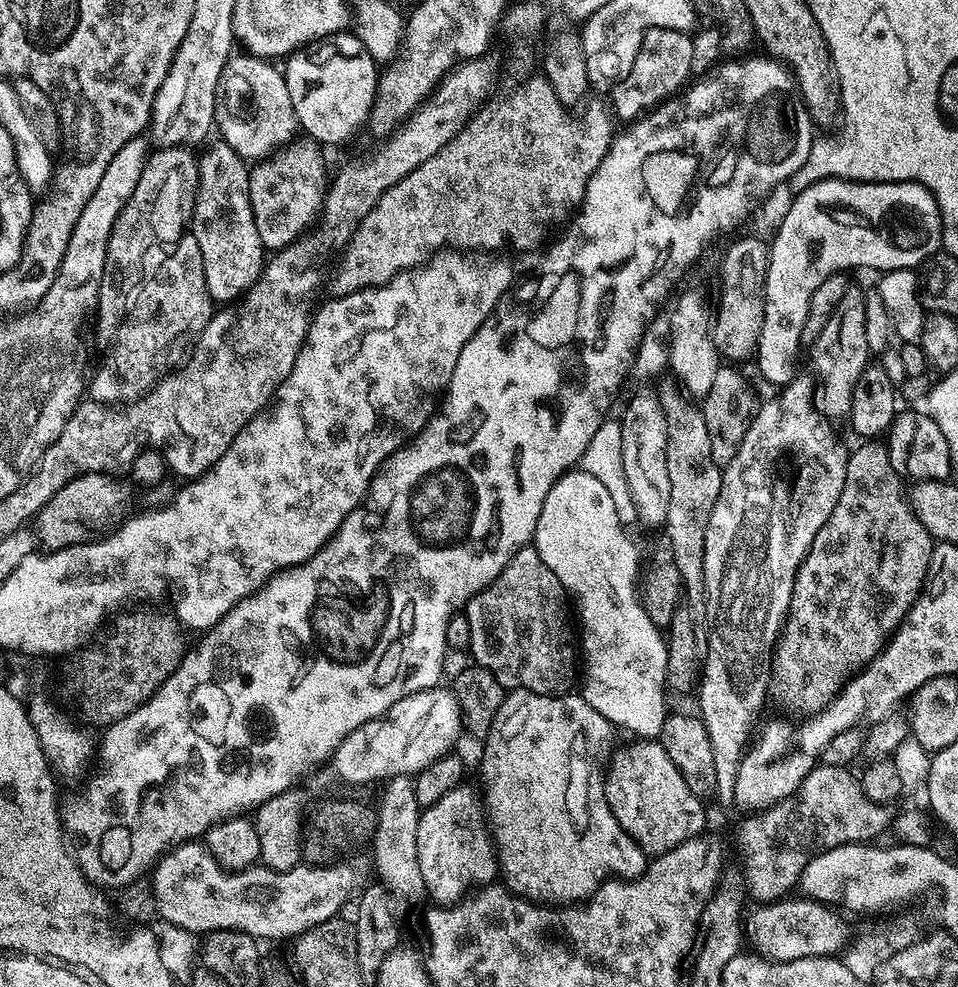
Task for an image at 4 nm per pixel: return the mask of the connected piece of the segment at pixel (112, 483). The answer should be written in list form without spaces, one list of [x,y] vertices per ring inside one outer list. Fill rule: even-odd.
[[[91,472],[66,482],[66,486],[62,486],[62,490],[58,490],[58,494],[54,494],[54,498],[50,498],[50,502],[46,502],[46,506],[42,506],[42,510],[34,517],[34,530],[39,543],[48,550],[69,548],[75,544],[87,544],[115,529],[129,515],[128,503],[132,500],[131,486],[120,479],[124,478],[110,472]]]

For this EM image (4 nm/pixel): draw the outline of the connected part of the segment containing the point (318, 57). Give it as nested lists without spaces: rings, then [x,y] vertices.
[[[337,34],[317,40],[315,44],[305,44],[287,57],[283,65],[286,90],[290,90],[290,102],[294,102],[294,114],[297,125],[305,137],[311,138],[321,146],[340,144],[348,140],[360,127],[369,123],[372,115],[372,103],[376,97],[378,83],[378,65],[370,58],[366,46],[355,34]]]

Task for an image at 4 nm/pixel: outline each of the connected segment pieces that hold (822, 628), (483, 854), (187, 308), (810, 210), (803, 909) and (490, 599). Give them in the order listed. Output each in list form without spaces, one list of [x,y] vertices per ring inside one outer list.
[[[877,438],[858,444],[848,454],[842,494],[794,578],[788,619],[772,654],[771,691],[780,695],[782,703],[808,712],[804,714],[825,708],[846,681],[884,651],[884,645],[920,597],[934,547],[931,534],[912,510],[905,481],[890,462],[887,443]]]
[[[462,782],[454,790],[442,794],[438,802],[434,802],[420,814],[417,832],[418,865],[422,870],[422,882],[424,891],[430,897],[433,896],[435,903],[447,906],[461,899],[469,890],[477,886],[487,886],[497,879],[498,876],[498,853],[490,831],[490,825],[486,819],[486,809],[481,793],[476,792]]]
[[[190,234],[179,237],[176,249],[164,260],[164,265],[139,289],[134,303],[129,307],[128,318],[123,320],[116,331],[116,339],[107,345],[108,353],[96,368],[88,384],[87,395],[105,406],[123,406],[134,403],[164,379],[169,372],[180,367],[195,345],[200,331],[208,325],[214,311],[214,301],[204,288],[202,250]]]
[[[820,180],[816,184],[810,185],[806,190],[795,193],[791,197],[792,205],[784,212],[784,217],[780,220],[780,225],[776,228],[776,237],[768,244],[768,269],[764,279],[764,313],[762,314],[762,330],[758,334],[756,351],[756,368],[760,371],[760,376],[764,380],[769,380],[772,384],[785,386],[791,383],[798,376],[802,368],[802,330],[806,326],[806,318],[810,314],[810,298],[814,298],[814,290],[830,278],[830,274],[835,272],[847,273],[848,268],[865,268],[871,270],[876,264],[876,183],[875,182],[853,182],[850,180]]]
[[[792,899],[764,902],[747,913],[746,940],[752,943],[751,951],[774,964],[794,962],[798,958],[839,957],[840,951],[850,944],[848,924],[843,920],[845,917],[835,907],[822,904],[819,900]]]
[[[535,547],[519,548],[510,558],[510,562],[498,574],[498,578],[494,578],[494,582],[490,582],[490,586],[486,586],[474,598],[470,598],[466,605],[466,613],[468,612],[468,644],[470,656],[477,665],[484,667],[486,670],[494,674],[494,678],[498,680],[505,690],[515,690],[521,688],[527,692],[534,694],[542,694],[543,696],[563,696],[573,691],[572,683],[578,680],[578,640],[572,637],[572,624],[568,621],[568,608],[570,612],[570,600],[566,595],[562,582],[558,582],[558,574],[554,574],[554,570],[550,570],[550,566],[546,566],[546,562],[542,562],[542,558],[536,553]]]

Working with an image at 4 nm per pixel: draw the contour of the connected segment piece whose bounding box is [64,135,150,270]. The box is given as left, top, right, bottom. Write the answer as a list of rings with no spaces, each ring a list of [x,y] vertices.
[[[143,135],[135,136],[106,166],[106,174],[102,174],[102,182],[98,182],[98,190],[90,194],[90,202],[82,210],[78,222],[74,226],[74,234],[70,234],[70,242],[66,246],[64,255],[65,265],[96,264],[96,268],[103,270],[106,266],[106,246],[110,238],[110,230],[114,230],[114,222],[118,214],[130,202],[130,194],[134,194],[134,186],[138,186],[138,178],[142,178],[144,163],[150,155],[149,141]]]

